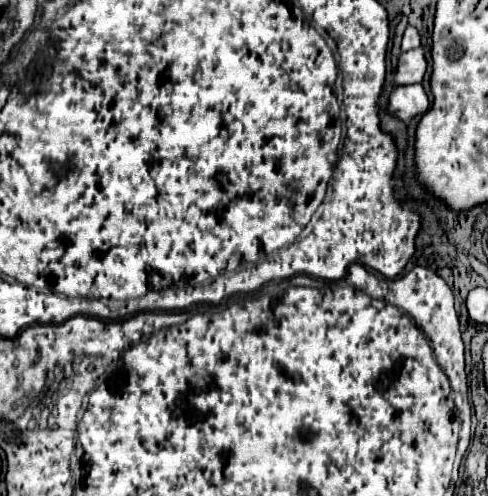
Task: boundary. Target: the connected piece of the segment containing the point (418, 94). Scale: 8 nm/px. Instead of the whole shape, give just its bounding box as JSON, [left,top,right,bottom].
[386,83,430,121]

